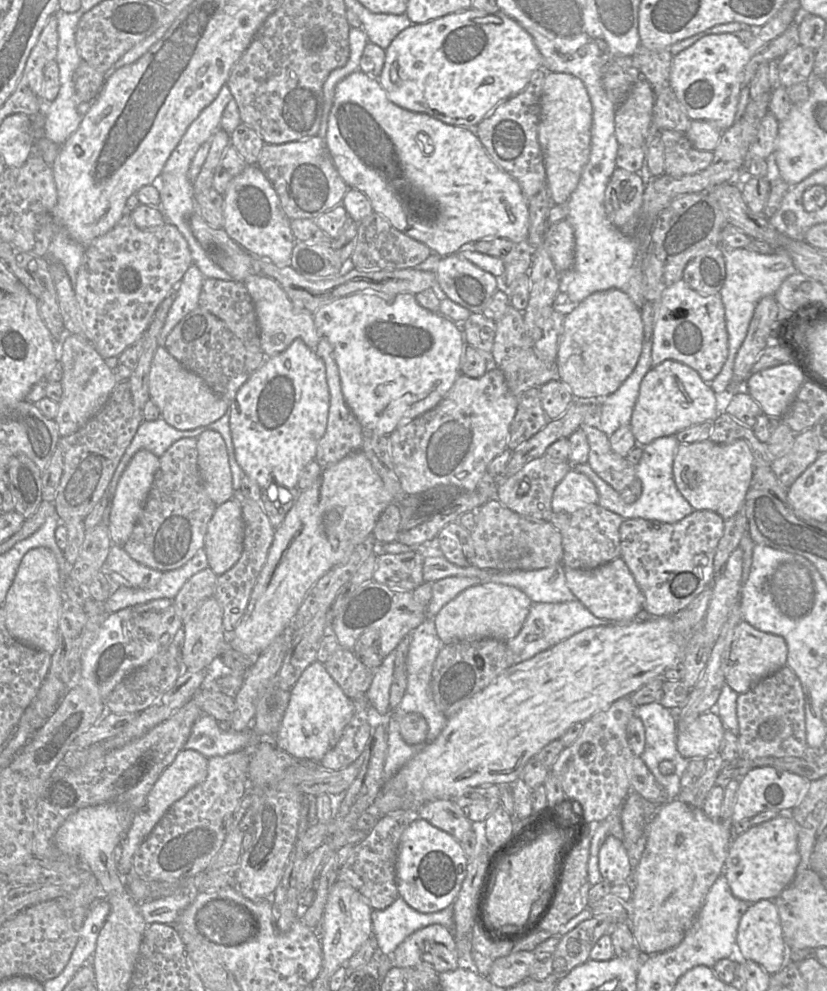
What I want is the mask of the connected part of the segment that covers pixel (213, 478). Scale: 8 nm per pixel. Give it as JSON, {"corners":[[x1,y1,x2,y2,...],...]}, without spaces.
{"corners":[[205,430,197,437,198,467,205,491,217,505,234,497,226,444,221,434]]}

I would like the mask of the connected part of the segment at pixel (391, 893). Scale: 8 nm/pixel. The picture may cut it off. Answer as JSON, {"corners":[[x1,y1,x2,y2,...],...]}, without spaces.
{"corners":[[404,810,379,817,367,837,353,845,353,852,338,870,337,880,346,882,359,891,373,910,384,910,399,897,396,863,400,840,406,828,417,818,417,813]]}

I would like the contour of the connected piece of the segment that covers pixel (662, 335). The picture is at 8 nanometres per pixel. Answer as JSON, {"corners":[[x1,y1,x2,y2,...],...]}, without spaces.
{"corners":[[683,279,675,282,662,293,651,340,654,366,668,359,679,361,696,370,711,386,728,358,725,308,720,295,703,296]]}

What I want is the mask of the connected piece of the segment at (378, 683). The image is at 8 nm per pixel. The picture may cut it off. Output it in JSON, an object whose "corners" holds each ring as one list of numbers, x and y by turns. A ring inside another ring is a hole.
{"corners":[[391,652,374,671,373,681,366,695,370,704,381,714,390,713,390,690,394,675,395,654]]}

